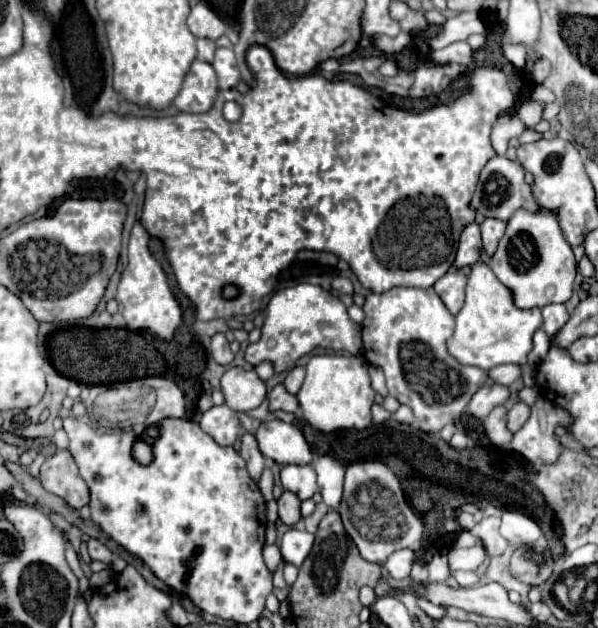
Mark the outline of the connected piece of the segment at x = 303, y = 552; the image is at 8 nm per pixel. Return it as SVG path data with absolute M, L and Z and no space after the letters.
M298 529L286 531L280 545L282 559L290 565L300 567L312 549L312 543L314 543L314 535L308 531L298 531Z

